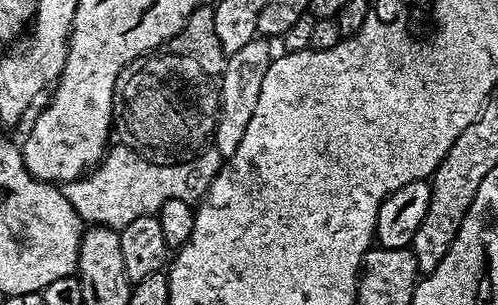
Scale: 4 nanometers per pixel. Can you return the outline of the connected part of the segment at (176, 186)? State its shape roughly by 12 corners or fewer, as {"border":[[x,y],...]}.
{"border":[[107,150],[61,184],[90,225],[121,229],[164,201],[197,204],[224,162],[186,163]]}

